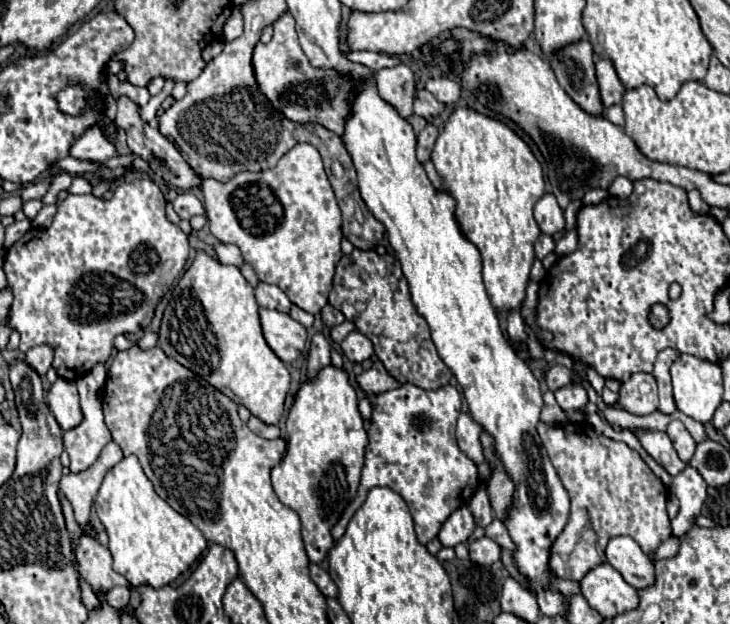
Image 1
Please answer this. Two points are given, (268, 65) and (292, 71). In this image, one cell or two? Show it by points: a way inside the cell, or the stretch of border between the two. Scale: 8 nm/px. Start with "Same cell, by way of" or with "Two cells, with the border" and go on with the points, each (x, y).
Same cell, by way of (280, 77)

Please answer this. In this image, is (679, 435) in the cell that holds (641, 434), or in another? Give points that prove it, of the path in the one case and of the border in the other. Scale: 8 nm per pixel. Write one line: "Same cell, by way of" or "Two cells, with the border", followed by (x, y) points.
Two cells, with the border (666, 432), (667, 435), (671, 438), (675, 451), (678, 453), (678, 456), (686, 464)

